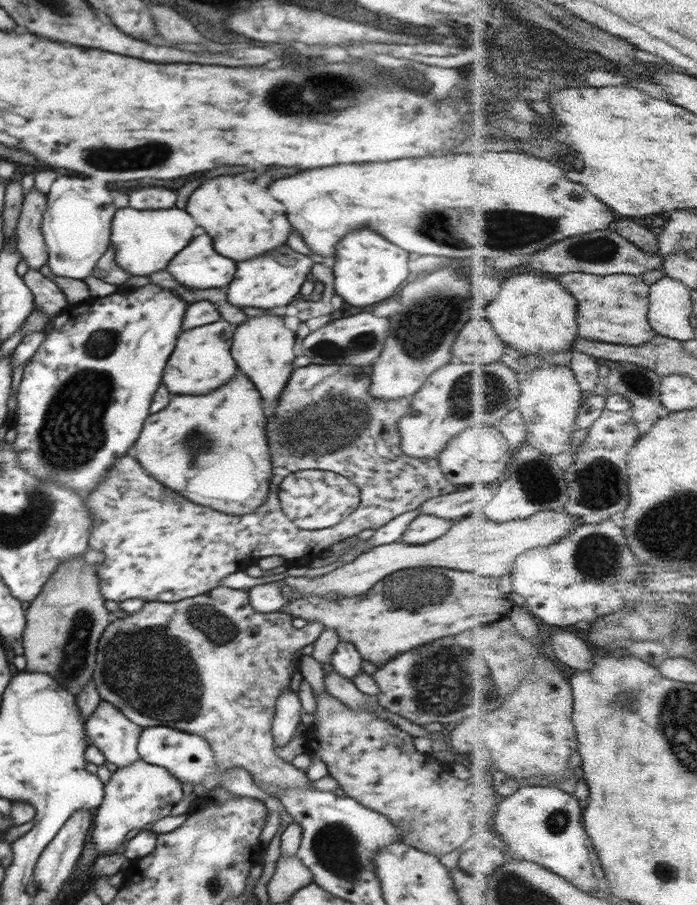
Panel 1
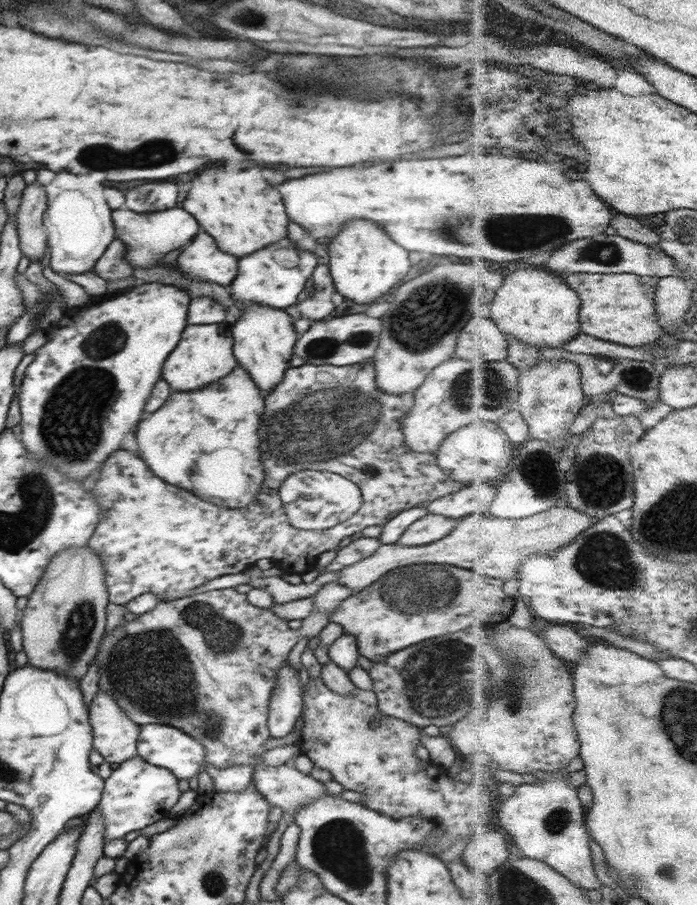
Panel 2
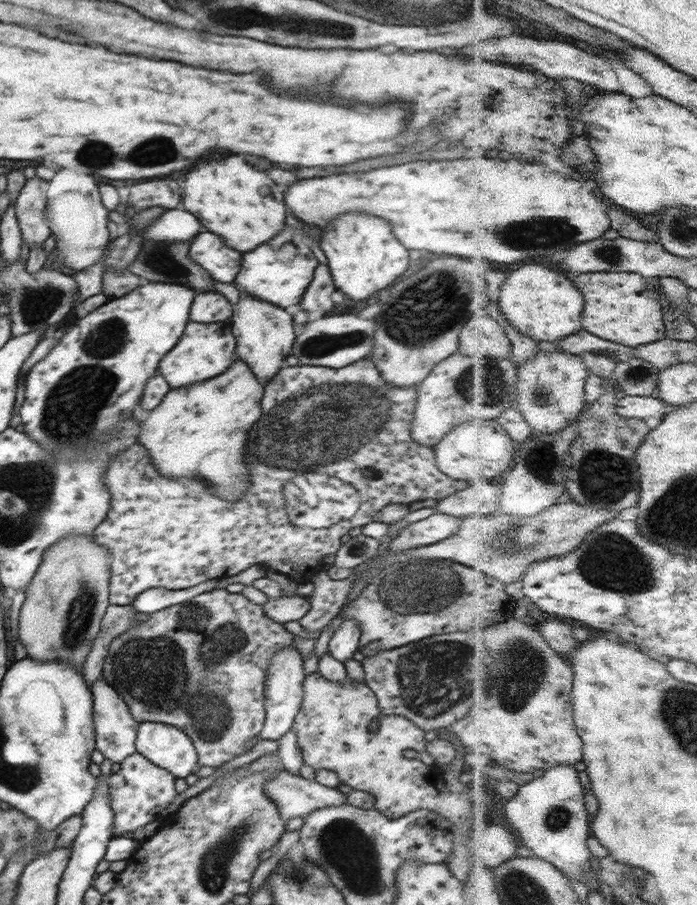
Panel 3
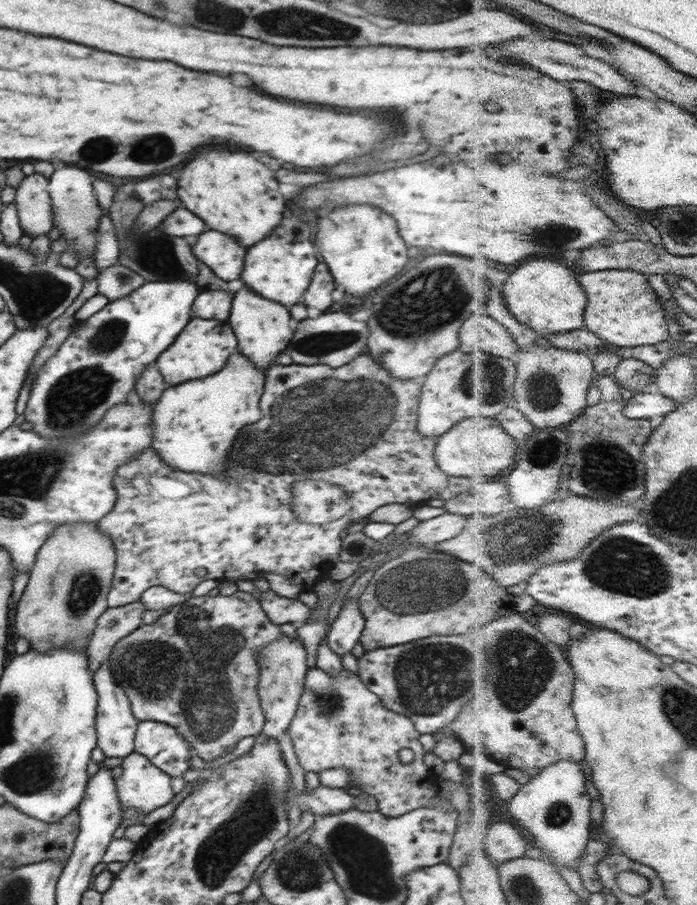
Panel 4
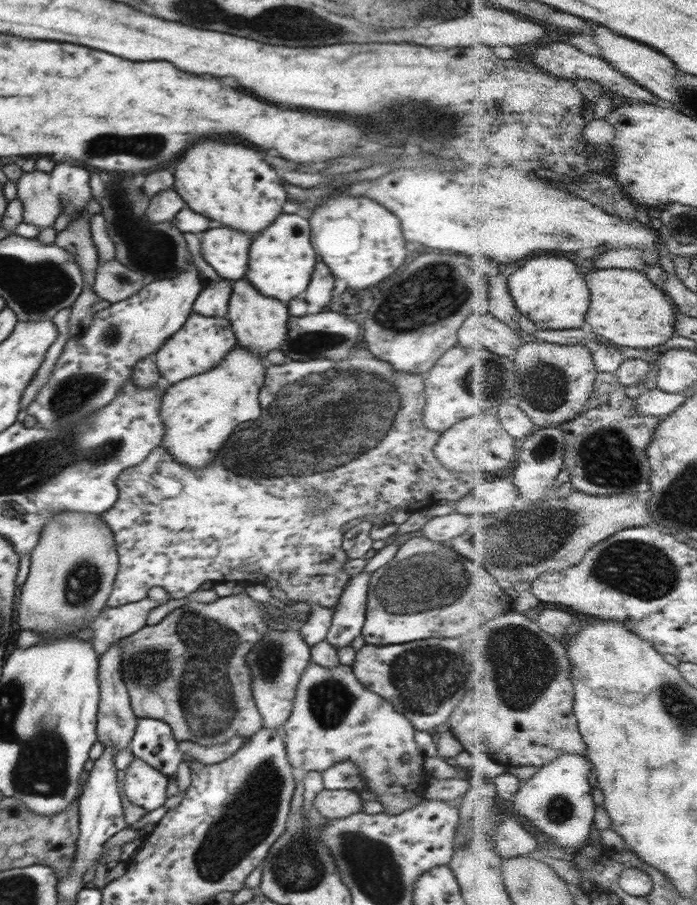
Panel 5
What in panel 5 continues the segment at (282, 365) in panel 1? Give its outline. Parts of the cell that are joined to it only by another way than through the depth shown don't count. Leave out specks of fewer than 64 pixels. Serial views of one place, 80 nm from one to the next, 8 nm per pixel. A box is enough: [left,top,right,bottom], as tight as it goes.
[226,280,290,356]

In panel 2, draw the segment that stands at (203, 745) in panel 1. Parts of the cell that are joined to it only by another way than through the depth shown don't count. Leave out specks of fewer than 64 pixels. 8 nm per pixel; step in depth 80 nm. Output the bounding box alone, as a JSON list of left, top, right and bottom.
[137,724,206,780]

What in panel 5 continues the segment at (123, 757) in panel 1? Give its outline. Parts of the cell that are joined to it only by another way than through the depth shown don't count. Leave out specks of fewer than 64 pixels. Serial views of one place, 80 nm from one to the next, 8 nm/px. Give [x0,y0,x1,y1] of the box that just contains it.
[97,641,138,752]

